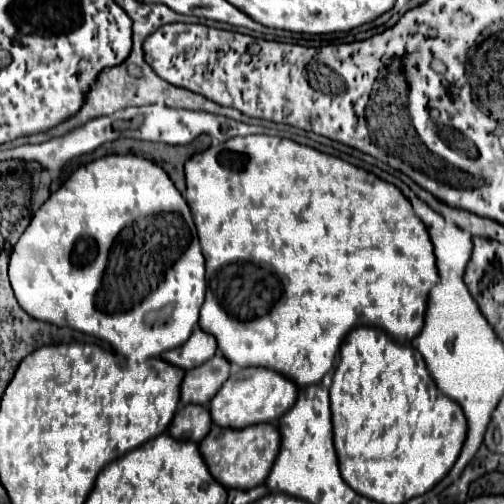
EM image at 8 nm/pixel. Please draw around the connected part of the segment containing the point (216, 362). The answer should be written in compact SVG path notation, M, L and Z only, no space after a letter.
M216 353L210 361L186 371L180 385L180 403L188 405L210 405L210 397L218 393L222 383L230 377L230 363Z

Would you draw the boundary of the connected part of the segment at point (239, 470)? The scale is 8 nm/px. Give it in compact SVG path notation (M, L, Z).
M254 425L254 429L210 429L198 443L212 477L226 489L250 489L262 485L280 449L278 425Z

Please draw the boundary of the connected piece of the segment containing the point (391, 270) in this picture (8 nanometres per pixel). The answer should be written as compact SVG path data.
M248 135L234 137L218 147L210 147L196 153L186 161L186 201L190 205L196 231L200 237L202 253L206 259L206 299L200 309L200 321L204 333L214 335L218 351L240 367L266 367L282 373L286 379L298 387L308 387L320 383L320 379L332 369L334 357L344 341L346 333L358 325L372 325L386 331L394 341L410 341L424 325L426 299L436 283L436 259L424 223L414 215L410 201L392 183L358 169L338 157L320 153L312 147L298 145L290 139L268 137L268 135Z

